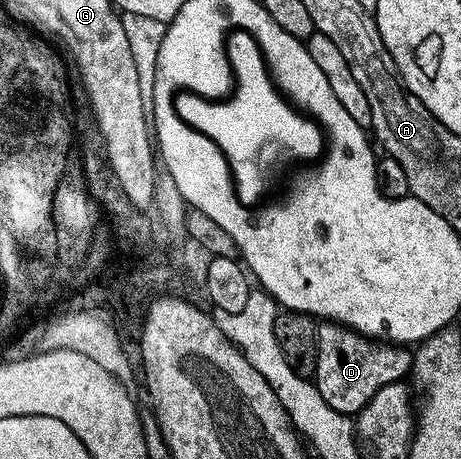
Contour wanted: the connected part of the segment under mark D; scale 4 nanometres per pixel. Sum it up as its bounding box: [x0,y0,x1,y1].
[315,323,413,415]

